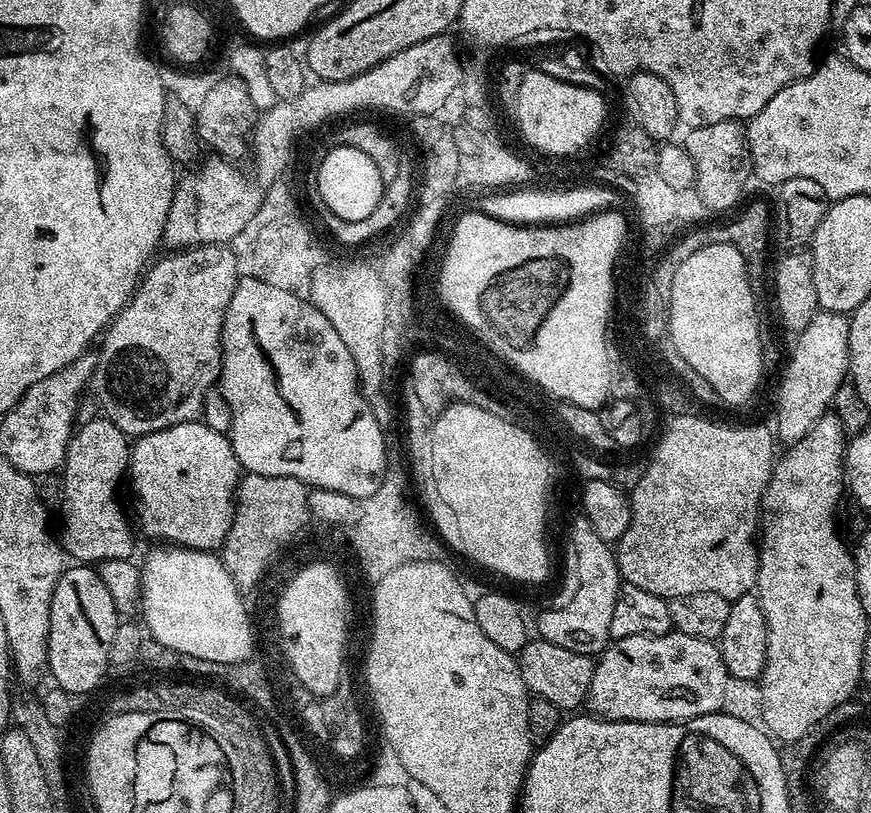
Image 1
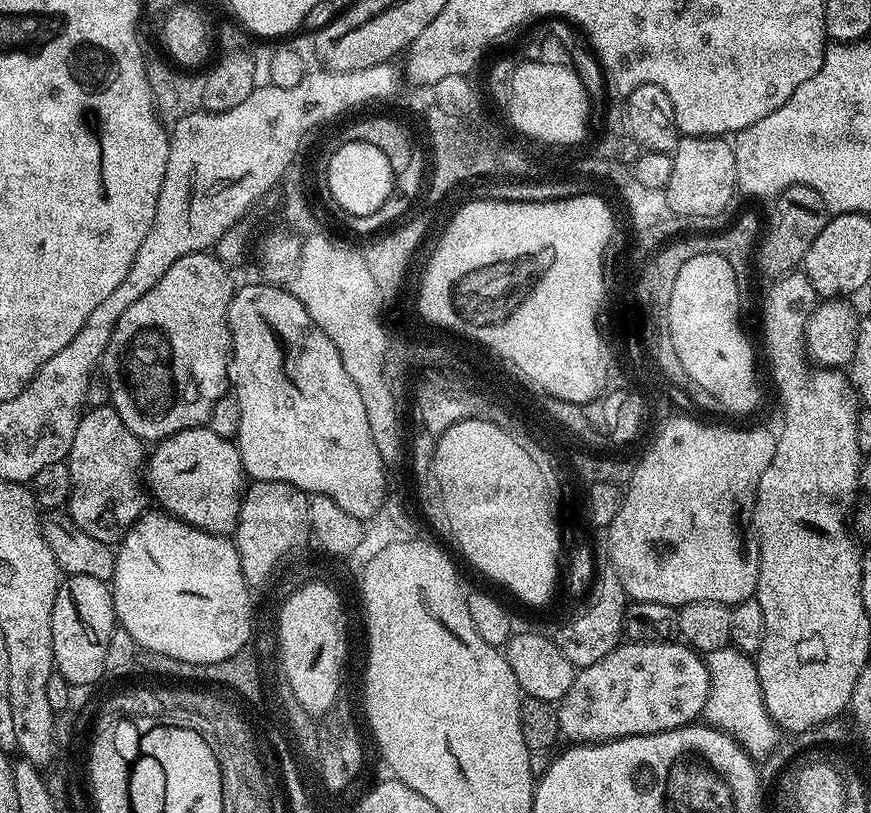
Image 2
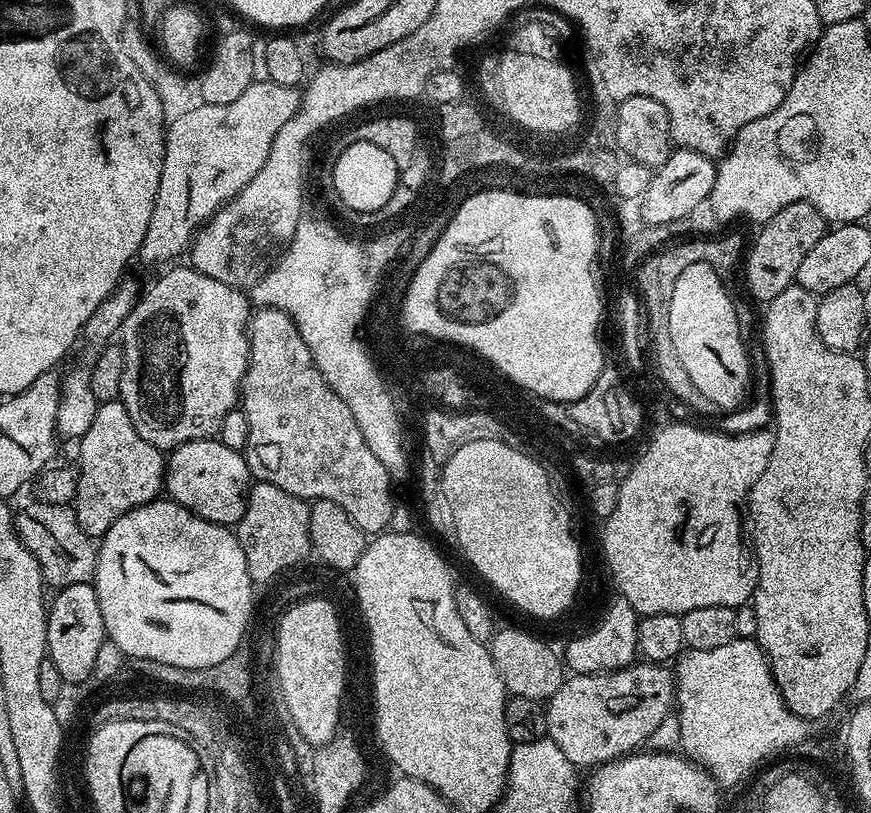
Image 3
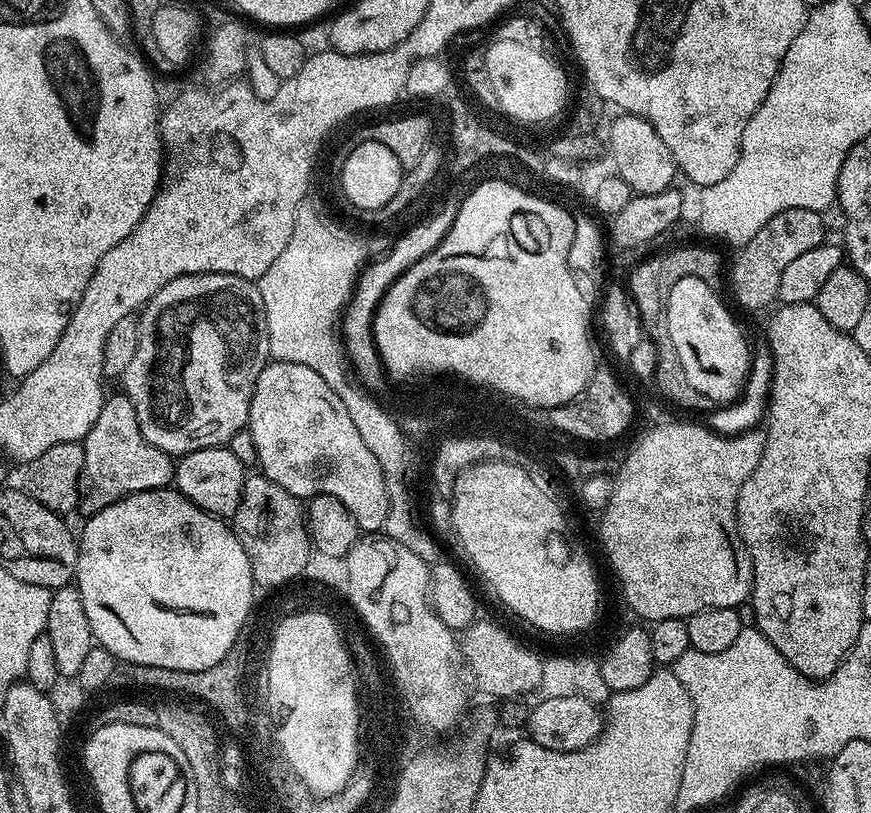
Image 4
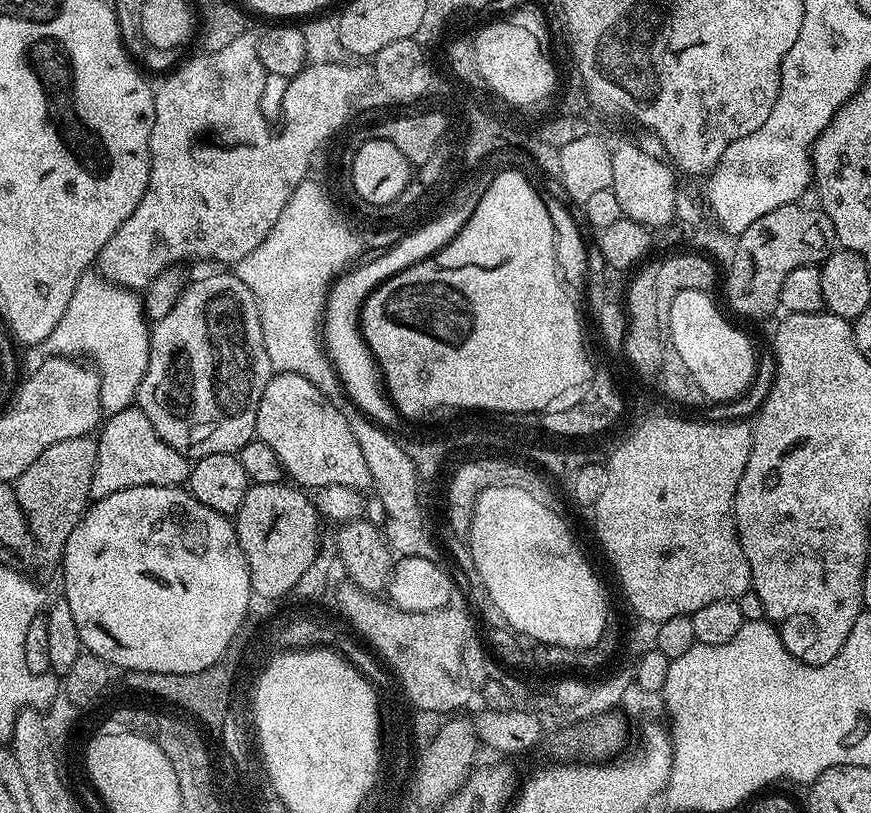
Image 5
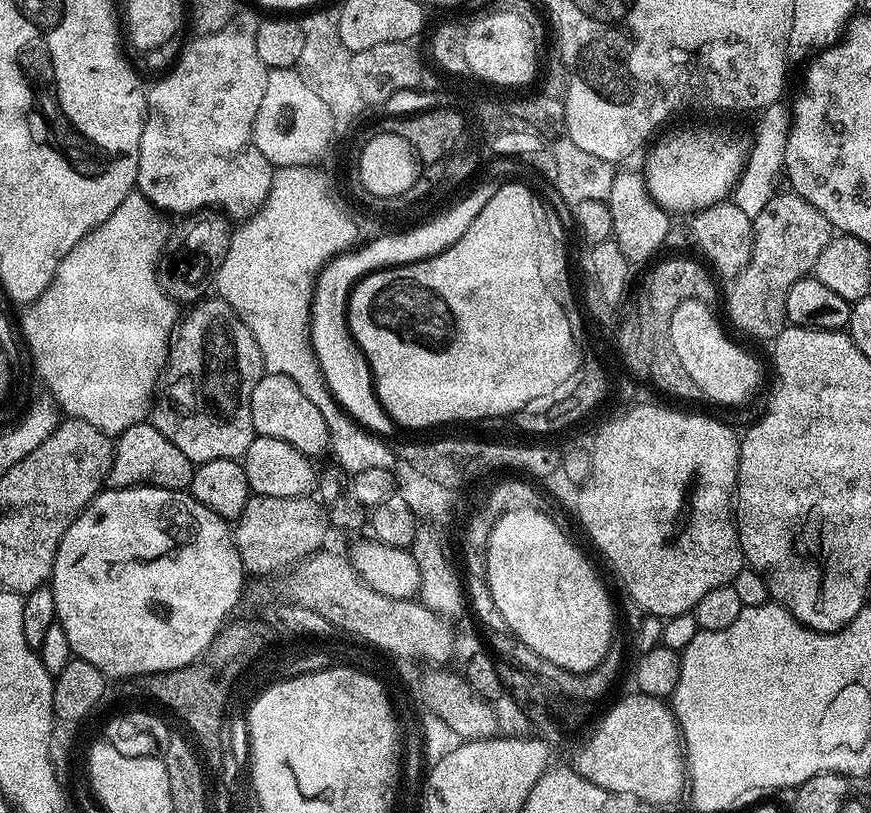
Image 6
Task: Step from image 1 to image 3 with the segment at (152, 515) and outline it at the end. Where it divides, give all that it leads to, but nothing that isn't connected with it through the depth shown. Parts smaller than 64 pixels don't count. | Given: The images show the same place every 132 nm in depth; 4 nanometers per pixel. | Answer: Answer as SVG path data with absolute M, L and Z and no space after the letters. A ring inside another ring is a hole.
M219 438L195 440L180 444L166 456L164 488L176 504L181 504L195 516L215 524L235 526L246 510L250 473L248 461L230 446L222 446Z

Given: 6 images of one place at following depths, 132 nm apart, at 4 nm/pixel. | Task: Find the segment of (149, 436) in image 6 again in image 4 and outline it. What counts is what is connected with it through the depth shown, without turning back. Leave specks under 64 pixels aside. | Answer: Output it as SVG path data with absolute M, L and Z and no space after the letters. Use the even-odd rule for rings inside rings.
M127 394L119 395L109 395L105 399L94 426L90 426L90 434L86 434L82 441L84 465L80 475L80 502L78 508L81 513L84 511L83 515L85 517L98 514L98 510L102 510L130 494L138 494L155 488L167 488L174 480L173 457L169 456L167 452L158 450L158 446L146 442L146 438L138 426L138 414L134 414L134 402L130 402Z

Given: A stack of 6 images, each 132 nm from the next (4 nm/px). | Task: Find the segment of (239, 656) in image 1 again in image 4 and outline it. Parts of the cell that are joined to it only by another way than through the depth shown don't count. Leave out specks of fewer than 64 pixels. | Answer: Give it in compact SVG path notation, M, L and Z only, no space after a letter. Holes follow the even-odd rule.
M175 487L155 488L138 494L130 494L83 521L84 529L78 532L80 553L76 563L74 586L82 594L82 606L86 609L86 619L90 622L92 639L99 647L105 648L118 661L128 664L140 664L143 667L164 667L166 670L202 671L222 662L227 652L235 644L244 624L249 623L248 615L252 612L253 578L252 567L248 561L242 542L235 531L221 517L203 512L194 502L190 502Z

